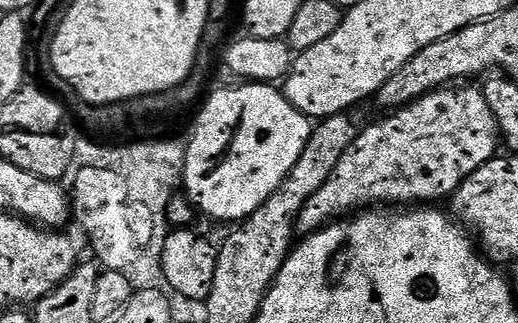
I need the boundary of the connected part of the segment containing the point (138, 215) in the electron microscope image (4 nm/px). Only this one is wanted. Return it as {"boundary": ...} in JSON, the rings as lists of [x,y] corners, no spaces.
{"boundary":[[[80,166],[71,186],[72,214],[75,223],[87,233],[91,247],[96,256],[96,262],[104,270],[130,270],[130,266],[137,262],[141,248],[147,248],[152,239],[154,215],[144,203],[137,203],[129,199],[127,181],[109,169],[99,169],[93,166]]]}

